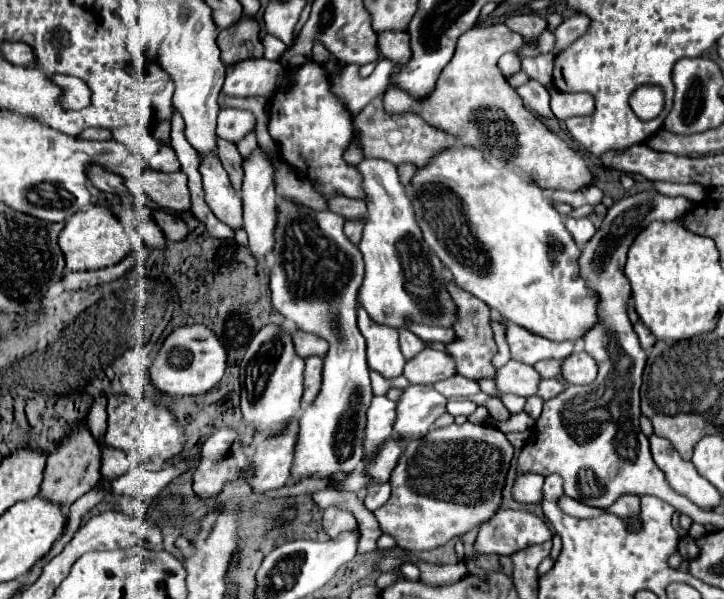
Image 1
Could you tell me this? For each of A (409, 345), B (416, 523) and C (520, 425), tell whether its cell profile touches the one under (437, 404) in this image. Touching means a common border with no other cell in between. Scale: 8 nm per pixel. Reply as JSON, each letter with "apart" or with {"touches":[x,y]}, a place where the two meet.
{"A":"apart","B":{"touches":[419,437]},"C":"apart"}

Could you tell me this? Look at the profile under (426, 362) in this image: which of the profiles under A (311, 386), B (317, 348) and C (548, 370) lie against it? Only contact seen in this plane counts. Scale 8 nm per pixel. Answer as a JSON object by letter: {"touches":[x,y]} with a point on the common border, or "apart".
{"A":"apart","B":"apart","C":"apart"}

